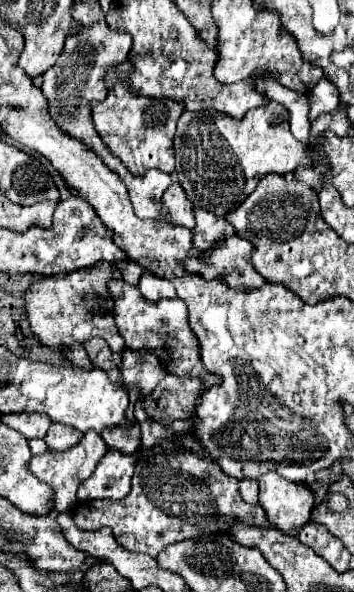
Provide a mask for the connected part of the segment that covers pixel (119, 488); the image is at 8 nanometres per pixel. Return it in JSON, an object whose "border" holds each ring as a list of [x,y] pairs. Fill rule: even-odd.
{"border":[[[108,449],[106,455],[96,465],[96,471],[80,485],[78,499],[80,501],[124,499],[132,489],[130,481],[134,475],[134,467],[142,457],[144,455],[140,455],[140,451],[132,455],[124,455],[116,449]]]}

